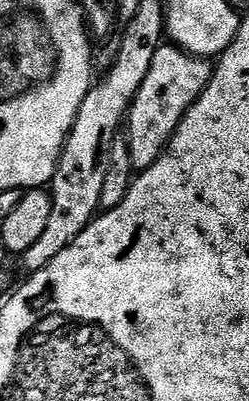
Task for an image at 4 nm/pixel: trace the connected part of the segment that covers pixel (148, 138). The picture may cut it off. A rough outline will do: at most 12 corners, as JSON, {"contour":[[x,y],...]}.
{"contour":[[158,48],[124,122],[135,170],[160,159],[213,77],[207,58]]}

